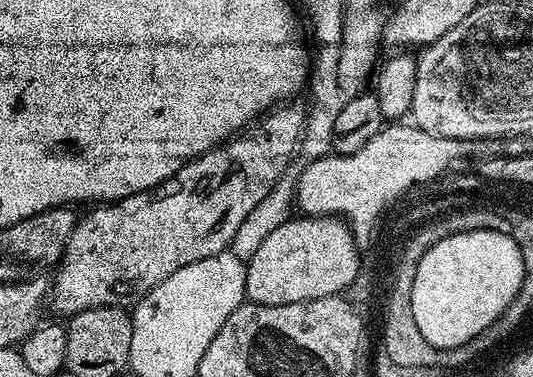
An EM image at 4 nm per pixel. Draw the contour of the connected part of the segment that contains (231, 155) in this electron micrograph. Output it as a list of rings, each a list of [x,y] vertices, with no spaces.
[[[296,104],[277,105],[243,132],[187,162],[178,173],[154,189],[144,190],[121,202],[100,204],[89,209],[92,211],[77,221],[64,255],[55,267],[56,279],[50,282],[50,306],[63,316],[99,306],[128,308],[146,297],[171,273],[229,249],[242,220],[246,220],[246,216],[266,200],[276,181],[285,177],[287,170],[284,169],[291,164],[292,157],[297,157],[300,139],[304,137],[306,110],[304,106],[292,105]]]

